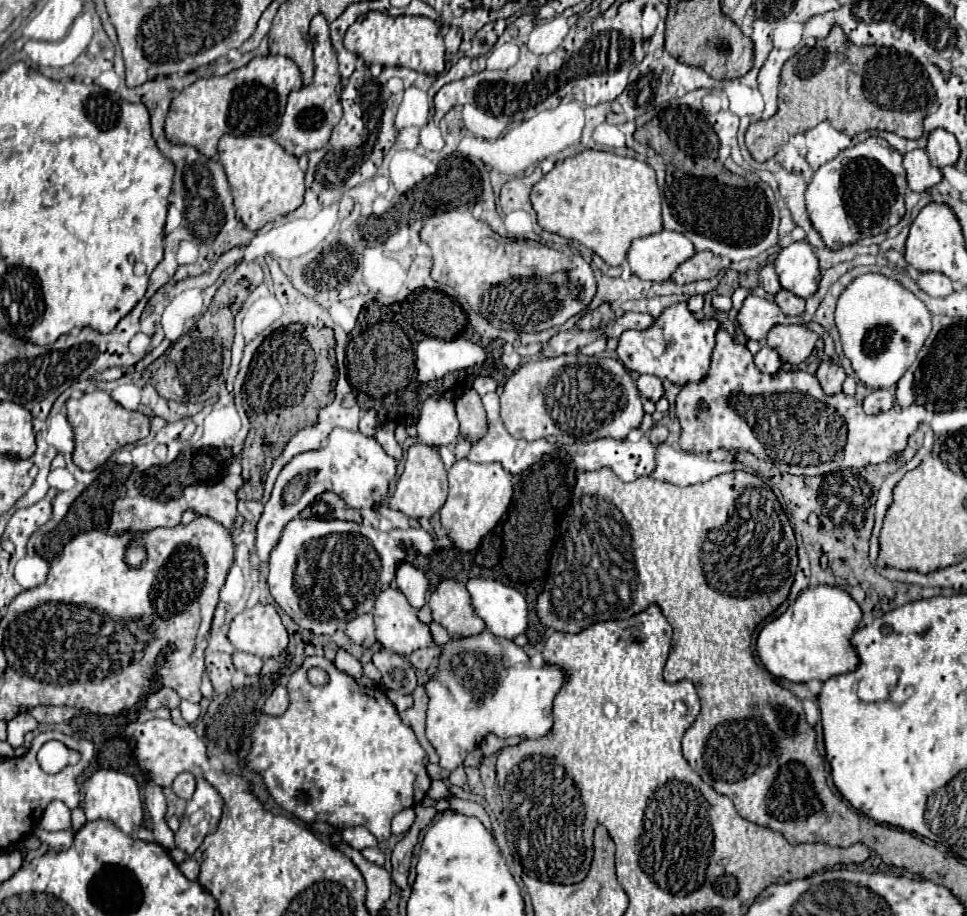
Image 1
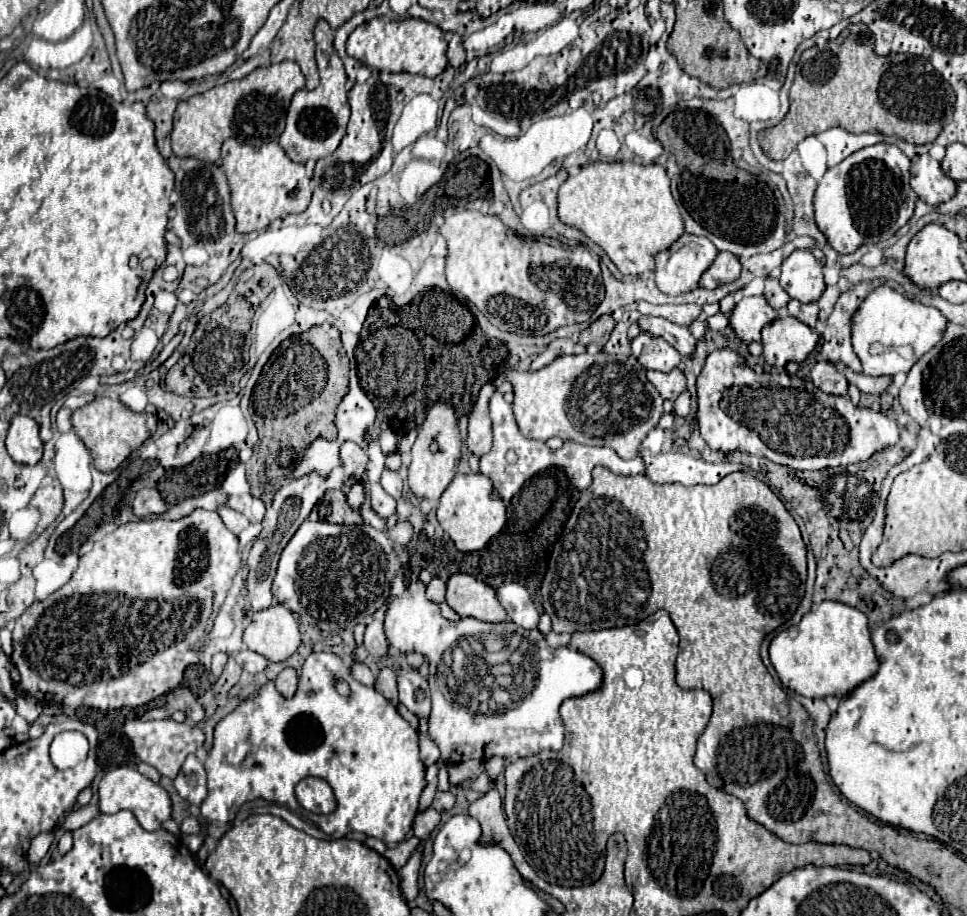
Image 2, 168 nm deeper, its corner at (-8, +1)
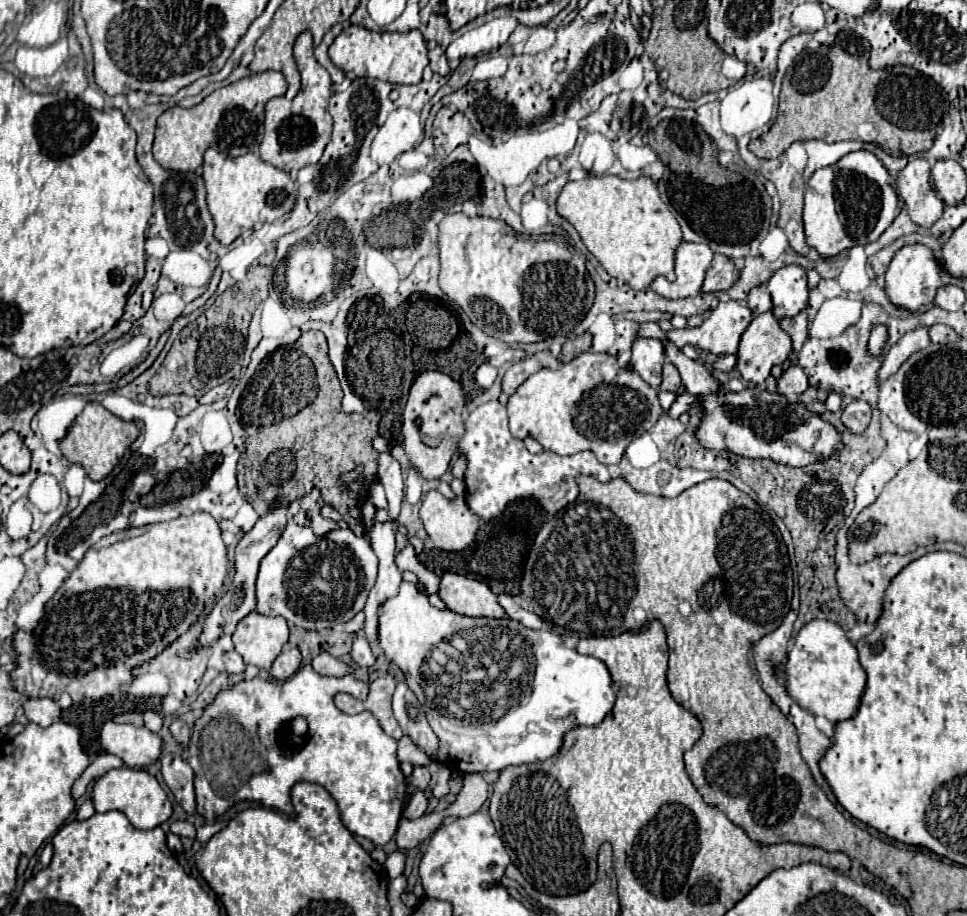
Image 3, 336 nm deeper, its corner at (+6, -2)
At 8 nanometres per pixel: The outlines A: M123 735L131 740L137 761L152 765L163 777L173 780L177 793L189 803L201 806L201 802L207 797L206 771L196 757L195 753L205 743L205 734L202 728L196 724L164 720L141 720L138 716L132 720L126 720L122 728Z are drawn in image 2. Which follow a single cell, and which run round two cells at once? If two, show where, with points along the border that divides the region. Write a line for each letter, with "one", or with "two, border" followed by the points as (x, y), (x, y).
A: two, border (194, 754), (191, 753), (184, 760), (174, 780)

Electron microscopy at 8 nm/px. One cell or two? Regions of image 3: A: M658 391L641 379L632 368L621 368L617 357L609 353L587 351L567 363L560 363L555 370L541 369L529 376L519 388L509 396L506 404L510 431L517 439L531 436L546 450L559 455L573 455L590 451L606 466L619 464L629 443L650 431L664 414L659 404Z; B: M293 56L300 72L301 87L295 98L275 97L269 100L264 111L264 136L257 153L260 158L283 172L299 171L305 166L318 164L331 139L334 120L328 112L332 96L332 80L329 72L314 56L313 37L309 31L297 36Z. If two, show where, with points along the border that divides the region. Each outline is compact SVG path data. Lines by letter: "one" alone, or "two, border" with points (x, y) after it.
A: one
B: one

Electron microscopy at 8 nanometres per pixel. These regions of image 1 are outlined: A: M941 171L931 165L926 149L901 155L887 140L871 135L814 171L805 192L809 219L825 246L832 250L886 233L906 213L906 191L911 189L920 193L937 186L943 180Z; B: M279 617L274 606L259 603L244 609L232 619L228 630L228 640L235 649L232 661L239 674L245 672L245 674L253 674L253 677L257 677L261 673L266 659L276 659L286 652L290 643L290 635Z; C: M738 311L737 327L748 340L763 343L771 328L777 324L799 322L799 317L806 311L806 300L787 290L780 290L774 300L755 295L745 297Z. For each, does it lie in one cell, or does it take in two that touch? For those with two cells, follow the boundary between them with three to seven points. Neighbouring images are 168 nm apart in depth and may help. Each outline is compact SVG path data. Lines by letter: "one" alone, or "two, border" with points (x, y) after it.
A: two, border (903, 155), (901, 164), (908, 188)
B: two, border (235, 651), (240, 650), (258, 655), (264, 660)
C: two, border (774, 300), (776, 305), (786, 315), (798, 318)

